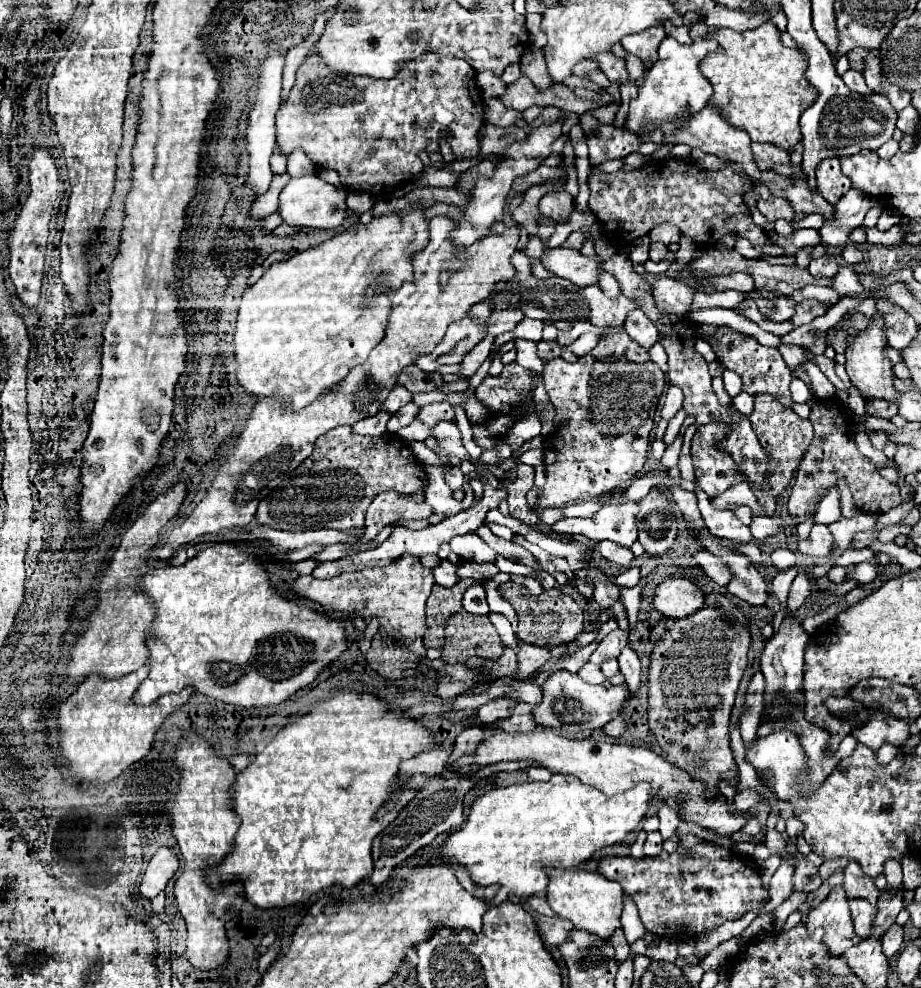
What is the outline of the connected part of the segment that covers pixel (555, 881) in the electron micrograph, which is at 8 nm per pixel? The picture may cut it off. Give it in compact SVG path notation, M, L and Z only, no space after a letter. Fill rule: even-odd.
M557 869L549 871L547 903L555 915L569 919L575 925L575 929L583 929L593 935L599 935L601 939L607 939L619 927L619 917L623 909L623 891L615 881L605 879L601 873Z

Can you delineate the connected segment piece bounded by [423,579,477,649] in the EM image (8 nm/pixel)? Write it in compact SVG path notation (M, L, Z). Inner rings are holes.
M461 579L449 589L433 585L433 591L431 591L429 599L427 599L427 633L423 637L425 649L441 649L445 645L443 643L445 641L445 637L443 637L445 623L447 623L447 619L451 615L461 611L463 593L471 585L477 585L477 581Z

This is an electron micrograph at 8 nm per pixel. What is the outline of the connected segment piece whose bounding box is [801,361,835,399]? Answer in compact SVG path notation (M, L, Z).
M805 361L805 363L801 363L801 369L809 375L809 385L811 385L813 395L815 395L817 399L829 399L831 395L835 395L833 383L823 375L823 371L819 369L817 363Z

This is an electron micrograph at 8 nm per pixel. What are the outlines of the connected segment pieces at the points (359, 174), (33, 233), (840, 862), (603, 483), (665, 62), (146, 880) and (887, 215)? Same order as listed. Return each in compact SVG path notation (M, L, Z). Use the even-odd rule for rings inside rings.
M427 51L423 55L419 55L417 59L411 59L411 61L405 61L401 71L393 77L393 79L371 79L371 77L353 77L353 75L341 75L341 73L335 73L331 69L327 69L317 55L309 55L305 57L305 61L299 65L297 69L297 79L295 79L295 85L293 89L289 91L289 97L285 99L285 103L279 107L277 111L277 147L279 151L289 157L291 151L295 149L301 149L305 151L305 155L319 167L327 167L327 169L333 169L339 173L341 177L341 183L349 189L349 191L365 191L373 197L389 197L399 185L411 181L411 179L417 179L423 175L423 163L419 159L419 153L427 149L427 143L429 141L443 141L453 149L455 153L455 159L475 159L479 155L479 131L481 131L481 121L483 121L483 97L479 93L479 87L475 83L475 71L473 67L469 67L467 61L461 61L457 57L443 57L439 53L433 53L433 51Z
M35 147L27 167L29 167L31 193L21 209L21 215L15 221L13 233L9 237L9 274L13 279L18 298L27 307L33 307L40 299L42 278L45 272L45 245L47 245L47 237L49 237L53 205L55 205L57 191L59 191L59 177L57 177L55 161L47 147Z
M837 857L837 859L825 859L825 861L821 863L821 867L819 867L819 873L821 873L823 881L826 881L827 877L829 877L833 871L846 867L849 862L850 860L848 858L843 857Z
M619 331L611 337L603 337L595 349L579 357L577 363L565 363L553 359L545 365L545 389L551 397L551 403L559 411L561 419L567 423L561 429L555 429L543 441L545 451L545 473L547 483L541 489L539 505L547 507L565 507L577 501L587 501L595 497L611 495L613 491L627 489L633 477L645 467L649 435L655 421L657 399L665 387L665 373L655 369L655 363L649 359L647 349L629 339L625 331Z
M665 37L659 45L657 63L645 71L645 81L639 87L639 95L629 103L625 129L637 133L641 139L651 139L653 143L661 145L665 135L661 135L661 127L657 127L657 131L649 131L653 123L667 123L679 117L693 117L697 111L701 111L713 95L713 89L711 83L701 75L699 61L711 51L719 51L717 41L713 39L697 39L691 45L681 45L673 37Z
M161 847L149 861L147 871L143 873L143 881L139 885L141 897L153 899L157 893L161 893L177 869L179 869L177 855L169 847Z
M887 209L887 211L883 211L883 215L879 217L879 221L877 221L877 229L879 231L887 231L887 229L891 229L893 225L897 225L901 221L901 213L897 213L897 211L893 211L893 209Z

